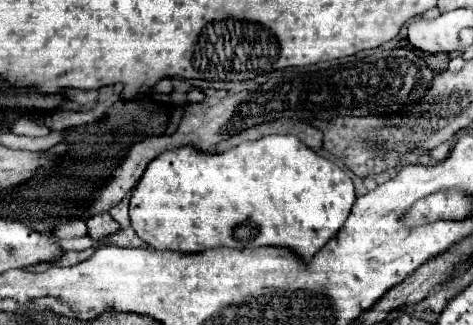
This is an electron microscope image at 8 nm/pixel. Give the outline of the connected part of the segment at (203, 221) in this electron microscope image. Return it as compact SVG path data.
M266 135L258 141L248 141L248 143L240 143L224 153L206 153L200 151L196 147L178 147L172 151L166 151L162 155L158 155L154 161L150 161L150 165L146 167L144 175L140 177L138 185L132 189L132 199L130 199L130 225L134 227L134 231L138 233L140 239L144 239L150 247L154 249L170 249L170 251L182 251L182 253L194 253L194 251L202 251L202 249L210 249L210 247L234 247L234 249L254 249L254 247L262 247L262 245L282 245L282 247L292 247L294 253L298 253L302 257L302 261L310 261L314 257L314 253L324 247L338 231L340 227L346 223L350 209L356 201L354 195L354 185L352 179L330 159L314 153L310 147L306 147L296 135Z

